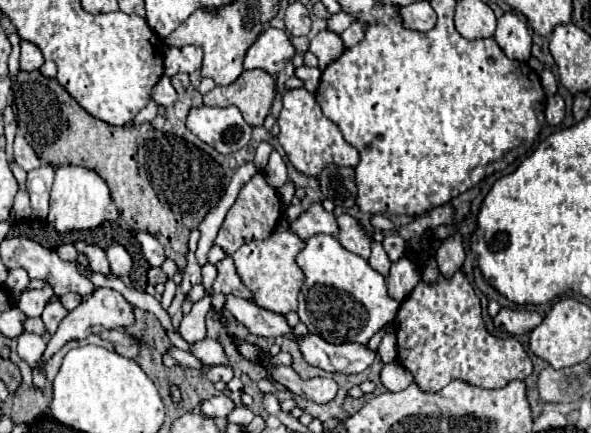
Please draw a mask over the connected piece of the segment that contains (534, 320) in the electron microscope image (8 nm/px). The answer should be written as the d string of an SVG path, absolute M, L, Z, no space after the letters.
M501 308L499 314L493 318L495 326L507 330L509 334L525 334L531 332L535 326L539 326L543 316L535 310L511 310L511 308Z

